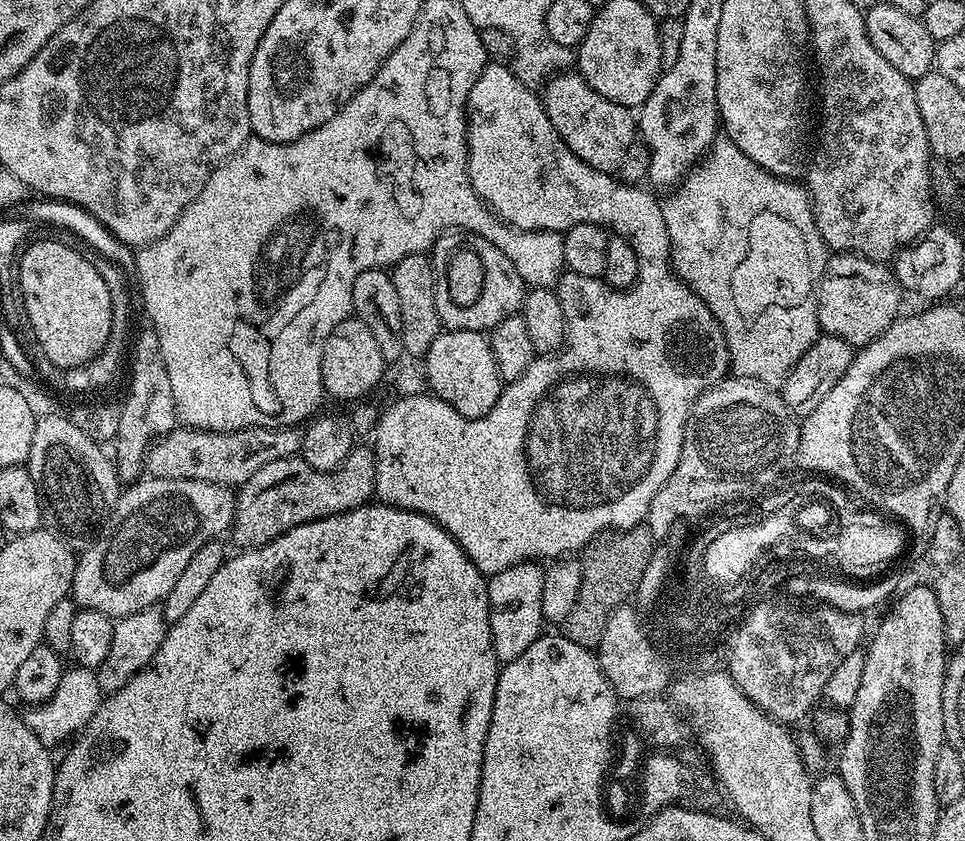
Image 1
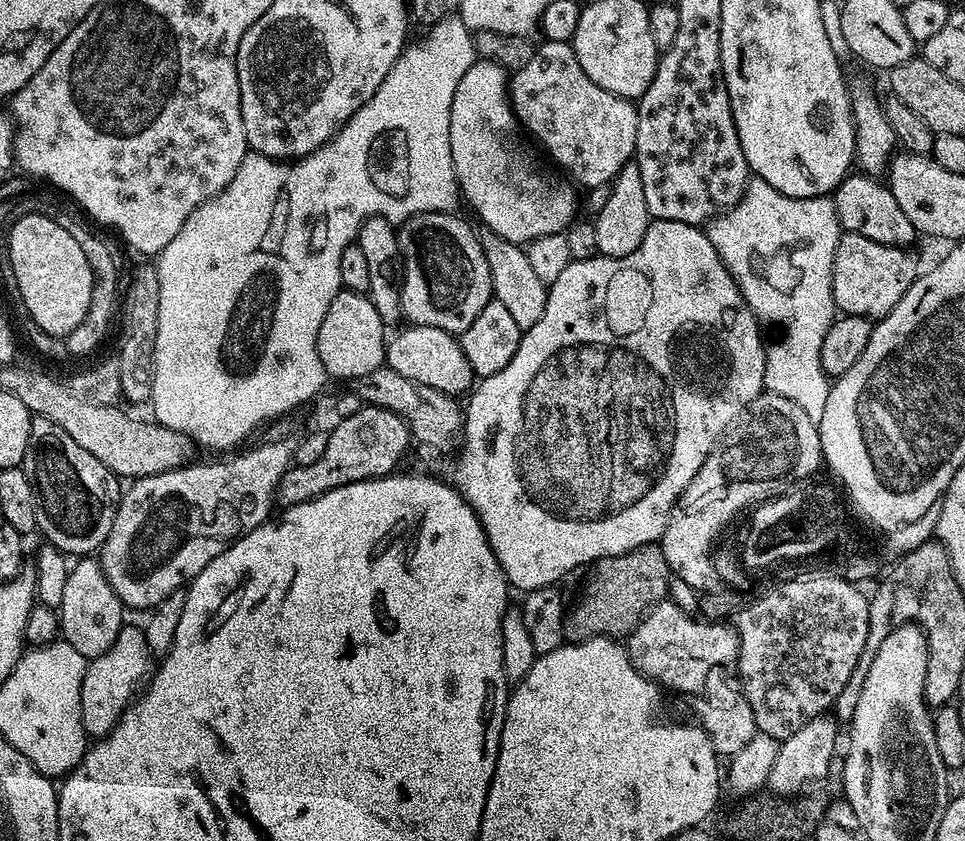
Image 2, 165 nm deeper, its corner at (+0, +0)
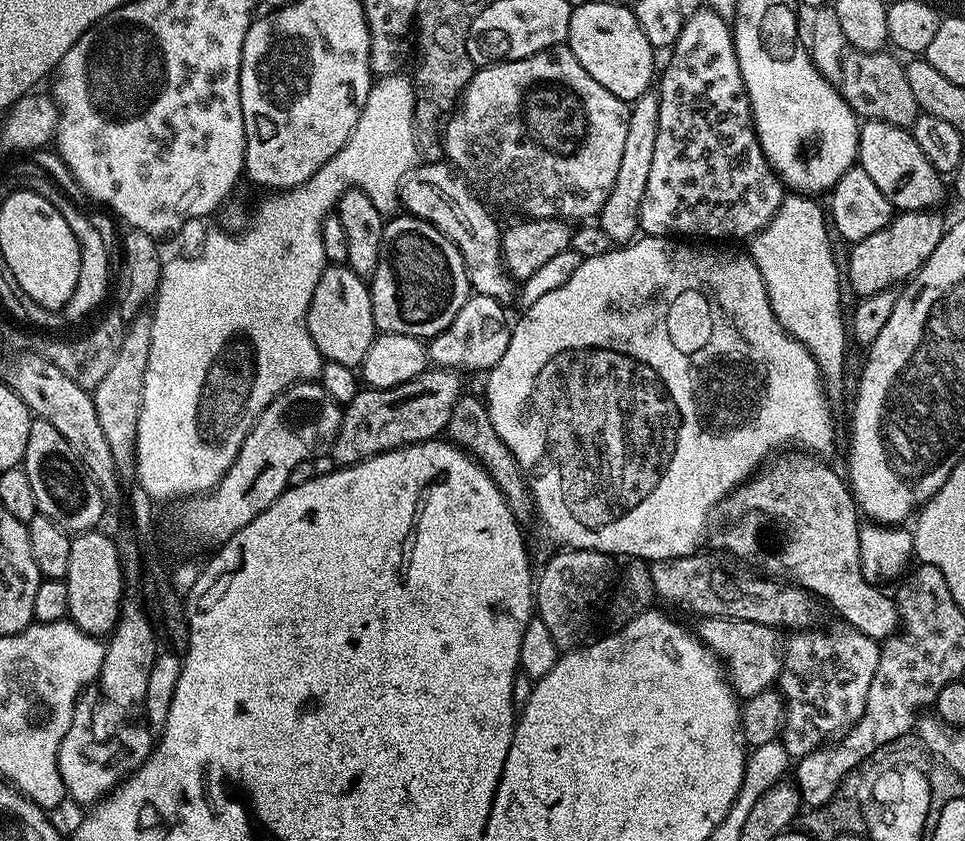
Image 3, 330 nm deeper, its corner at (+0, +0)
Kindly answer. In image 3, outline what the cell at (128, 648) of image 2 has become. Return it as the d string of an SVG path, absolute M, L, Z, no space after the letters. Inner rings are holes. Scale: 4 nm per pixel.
M89 686L80 693L72 711L70 730L58 746L58 774L62 774L64 791L69 801L91 806L104 799L120 781L137 772L144 765L154 747L154 736L143 723L132 724L120 732L120 744L95 744L92 733L92 715L98 712L98 692Z

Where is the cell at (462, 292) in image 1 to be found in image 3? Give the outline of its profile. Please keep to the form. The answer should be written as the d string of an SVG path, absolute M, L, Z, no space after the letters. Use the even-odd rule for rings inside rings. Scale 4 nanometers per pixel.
M396 214L385 223L382 230L378 266L370 277L370 291L374 322L380 332L431 338L446 330L450 322L454 322L454 314L458 314L458 310L462 310L462 306L468 301L470 285L458 246L454 246L454 242L450 242L450 238L442 234L442 230L416 216Z

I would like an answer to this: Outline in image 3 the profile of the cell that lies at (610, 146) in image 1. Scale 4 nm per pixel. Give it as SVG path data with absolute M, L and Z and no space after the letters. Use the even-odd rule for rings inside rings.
M567 46L521 60L492 62L473 71L454 111L447 117L442 128L444 155L447 163L473 189L479 190L489 205L521 212L524 218L560 217L567 222L584 222L589 219L587 216L599 217L610 190L614 190L626 143L628 109L625 101L610 94L606 86L598 86L582 70L582 62L574 58Z

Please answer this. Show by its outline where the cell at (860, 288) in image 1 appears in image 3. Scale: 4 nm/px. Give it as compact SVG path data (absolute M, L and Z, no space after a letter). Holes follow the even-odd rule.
M936 210L900 212L893 215L891 222L882 230L851 245L848 272L846 268L847 287L849 284L857 292L857 297L863 298L878 294L878 290L895 289L911 280L930 254L934 254L934 246L942 242L946 223L938 213Z

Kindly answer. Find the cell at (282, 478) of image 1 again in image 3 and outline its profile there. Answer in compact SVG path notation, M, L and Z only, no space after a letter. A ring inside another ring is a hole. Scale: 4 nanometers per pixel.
M433 367L431 370L425 370L422 374L418 374L415 380L393 388L365 387L343 409L340 417L340 429L330 445L333 460L331 463L336 466L357 464L368 460L371 456L377 456L395 448L405 448L407 444L437 439L447 429L450 414L462 395L460 380L456 376L459 375L455 371Z

